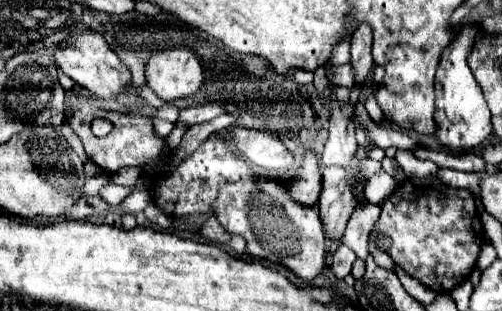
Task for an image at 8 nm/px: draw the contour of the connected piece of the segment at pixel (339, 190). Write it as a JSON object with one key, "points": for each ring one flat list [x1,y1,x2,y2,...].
{"points":[[327,167,323,173,323,191,319,197,319,213,327,239,335,241,343,237,349,213,355,205,351,183,359,179,349,179,339,167]]}

